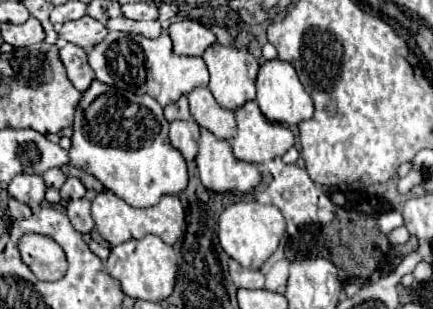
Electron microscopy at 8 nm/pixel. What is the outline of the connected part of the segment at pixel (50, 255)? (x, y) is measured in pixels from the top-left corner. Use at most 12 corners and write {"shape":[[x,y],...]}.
{"shape":[[25,235],[19,251],[37,279],[65,275],[65,253],[53,239]]}

